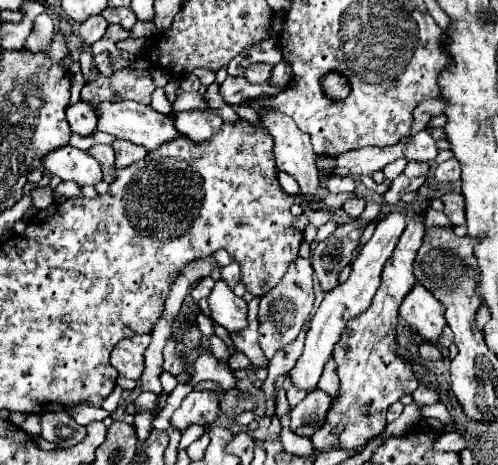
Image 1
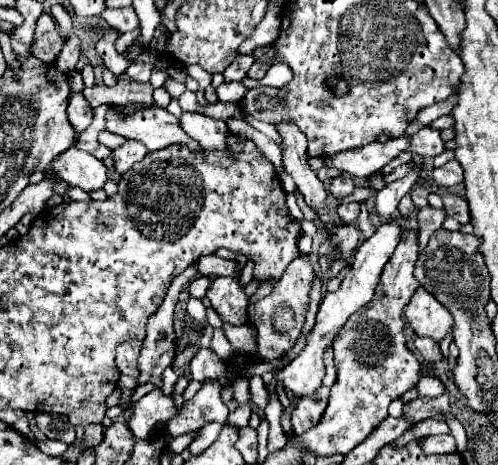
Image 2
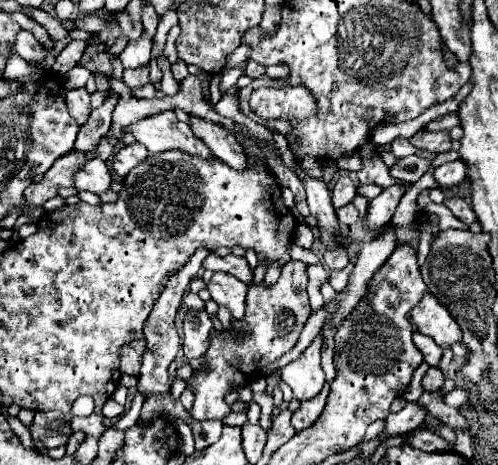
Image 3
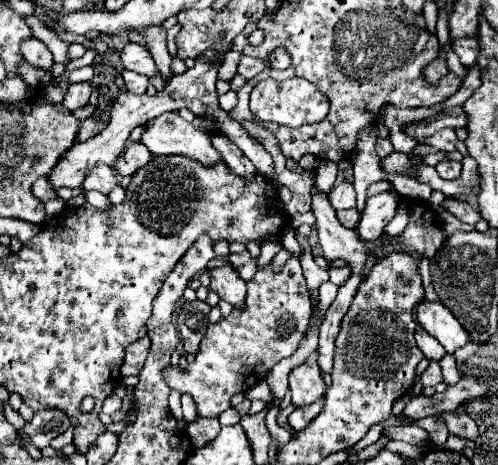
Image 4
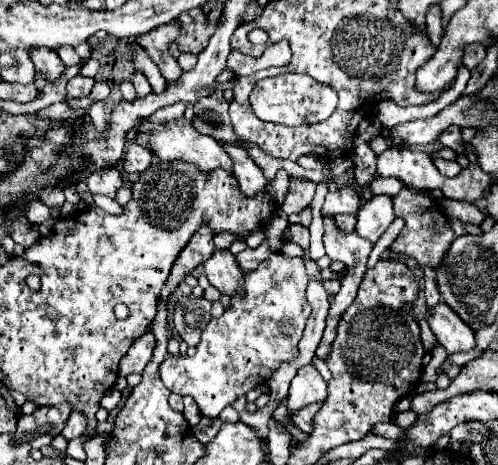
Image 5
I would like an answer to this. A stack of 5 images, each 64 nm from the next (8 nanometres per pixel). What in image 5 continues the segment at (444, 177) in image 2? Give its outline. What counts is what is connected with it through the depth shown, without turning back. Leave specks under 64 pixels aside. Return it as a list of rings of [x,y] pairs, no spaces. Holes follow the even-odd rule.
[[[434,158],[432,160],[434,162],[434,166],[440,170],[440,174],[442,176],[456,176],[462,168],[460,168],[460,164],[458,162],[450,162],[450,160],[444,160],[444,158]]]

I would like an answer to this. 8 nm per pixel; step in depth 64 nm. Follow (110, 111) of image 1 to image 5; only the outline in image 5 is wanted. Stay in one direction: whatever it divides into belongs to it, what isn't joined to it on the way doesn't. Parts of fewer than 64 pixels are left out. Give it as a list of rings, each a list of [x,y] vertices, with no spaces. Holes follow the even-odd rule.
[[[184,118],[166,122],[166,130],[152,130],[150,132],[150,146],[152,146],[152,152],[156,152],[156,156],[160,156],[160,160],[192,162],[204,174],[208,174],[216,168],[224,168],[226,172],[232,174],[232,158],[228,156],[228,152],[224,152],[222,144],[212,136],[204,136],[204,134],[196,132],[196,128],[192,128],[192,124]]]

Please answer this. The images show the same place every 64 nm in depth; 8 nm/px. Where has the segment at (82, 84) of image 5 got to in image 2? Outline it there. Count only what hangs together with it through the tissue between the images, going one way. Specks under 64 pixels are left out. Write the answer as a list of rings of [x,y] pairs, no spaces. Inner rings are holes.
[[[72,92],[70,94],[68,118],[70,118],[70,124],[76,128],[78,134],[90,126],[90,122],[92,122],[92,108],[90,108],[90,104],[84,98],[82,92]]]

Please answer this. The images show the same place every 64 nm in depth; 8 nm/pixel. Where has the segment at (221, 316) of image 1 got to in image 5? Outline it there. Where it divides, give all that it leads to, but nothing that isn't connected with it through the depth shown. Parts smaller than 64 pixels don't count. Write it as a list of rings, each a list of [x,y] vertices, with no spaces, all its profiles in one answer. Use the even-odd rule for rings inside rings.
[[[214,250],[214,254],[204,262],[204,274],[222,294],[232,296],[240,292],[242,270],[230,250]]]

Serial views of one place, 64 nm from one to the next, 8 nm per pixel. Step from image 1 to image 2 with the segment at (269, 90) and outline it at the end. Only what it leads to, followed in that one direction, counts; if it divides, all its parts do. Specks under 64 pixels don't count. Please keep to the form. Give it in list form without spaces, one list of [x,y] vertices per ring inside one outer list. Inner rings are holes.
[[[224,82],[216,90],[220,102],[236,102],[236,104],[242,100],[244,92],[246,92],[246,88],[242,86],[242,82],[230,82],[230,84]]]

